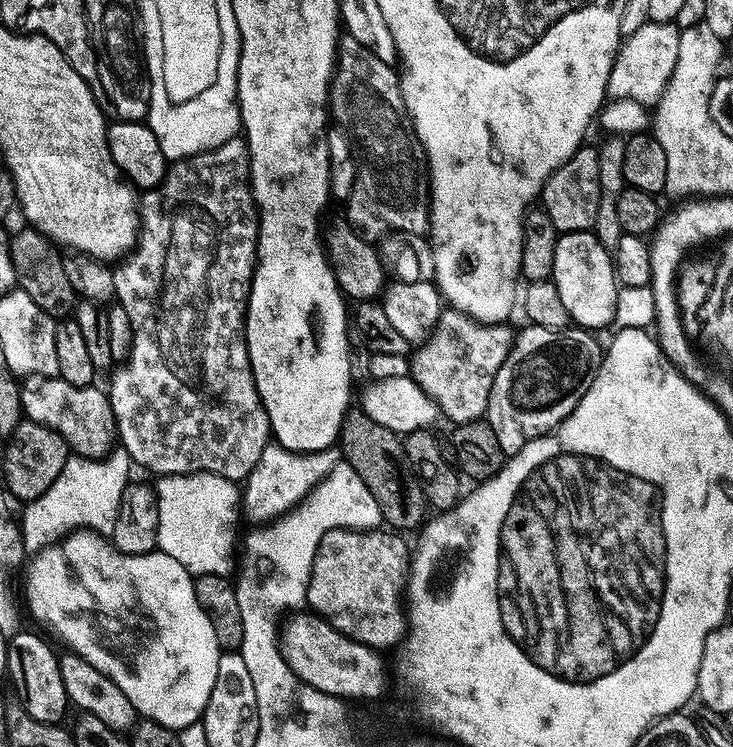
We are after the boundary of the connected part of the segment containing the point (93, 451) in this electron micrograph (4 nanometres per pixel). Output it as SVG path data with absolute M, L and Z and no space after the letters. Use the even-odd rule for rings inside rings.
M44 375L25 377L21 381L20 393L25 417L61 434L71 453L98 460L111 451L115 420L107 394L96 390L92 385L76 387L60 377Z

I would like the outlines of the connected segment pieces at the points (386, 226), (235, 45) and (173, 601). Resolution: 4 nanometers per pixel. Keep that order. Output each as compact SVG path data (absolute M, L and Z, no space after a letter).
M344 34L338 49L338 67L332 80L330 116L337 125L346 126L358 149L358 167L354 190L348 195L347 223L365 240L377 242L387 232L405 232L408 236L420 236L429 231L432 223L432 189L428 178L428 156L412 125L406 102L402 98L400 76L391 64L379 60L370 49Z
M226 20L228 24L221 28L224 39L224 64L221 65L221 71L224 72L224 80L220 80L220 84L224 84L224 88L220 88L220 92L228 88L228 92L224 92L224 96L205 96L202 102L193 104L193 102L182 106L172 106L170 98L163 91L162 78L159 74L152 76L152 93L150 94L150 106L148 107L148 115L146 123L148 129L154 134L154 138L158 138L158 146L162 146L162 154L165 161L175 162L185 160L187 156L196 156L200 152L209 152L218 146L222 146L226 142L237 139L238 133L241 131L240 126L240 104L236 101L236 79L238 78L238 62L240 61L240 35L238 34L238 22L230 24L230 20Z
M84 530L72 533L59 544L43 550L35 560L26 580L26 600L33 616L42 623L50 624L51 628L62 638L69 651L86 658L96 670L101 670L124 694L130 698L130 704L136 712L145 720L153 720L162 726L179 730L197 723L203 717L206 710L206 702L210 702L210 690L214 690L214 682L218 678L218 658L221 654L218 637L214 634L214 626L210 626L210 618L202 610L202 606L196 597L196 581L191 572L170 558L170 554L161 552L147 552L146 555L126 555L118 551L105 538L91 531Z

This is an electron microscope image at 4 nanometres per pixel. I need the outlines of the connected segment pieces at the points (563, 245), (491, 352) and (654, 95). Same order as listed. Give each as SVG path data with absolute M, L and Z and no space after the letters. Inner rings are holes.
M595 231L565 232L557 239L554 250L554 270L551 280L556 284L562 306L566 306L568 319L585 330L597 330L613 323L618 285L616 271L612 269L609 249L596 241Z
M451 306L443 309L430 337L415 349L416 357L414 352L410 360L412 379L435 402L443 419L453 420L456 426L485 419L494 374L512 349L514 332L508 327L507 323L479 324Z
M649 21L642 25L640 29L634 30L634 34L625 37L620 45L620 49L616 51L615 58L612 59L607 95L614 100L633 100L645 106L655 105L661 94L666 90L666 86L674 74L674 66L678 62L680 30L681 28L675 22L662 24Z

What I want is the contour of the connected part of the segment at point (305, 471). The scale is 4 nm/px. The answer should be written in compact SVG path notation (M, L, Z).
M270 442L262 450L262 458L254 466L254 470L248 475L242 484L242 512L245 517L252 520L264 520L260 522L272 522L289 513L297 504L307 497L308 493L324 480L334 470L336 464L341 463L342 452L339 447L333 446L322 452L290 452L282 445Z

